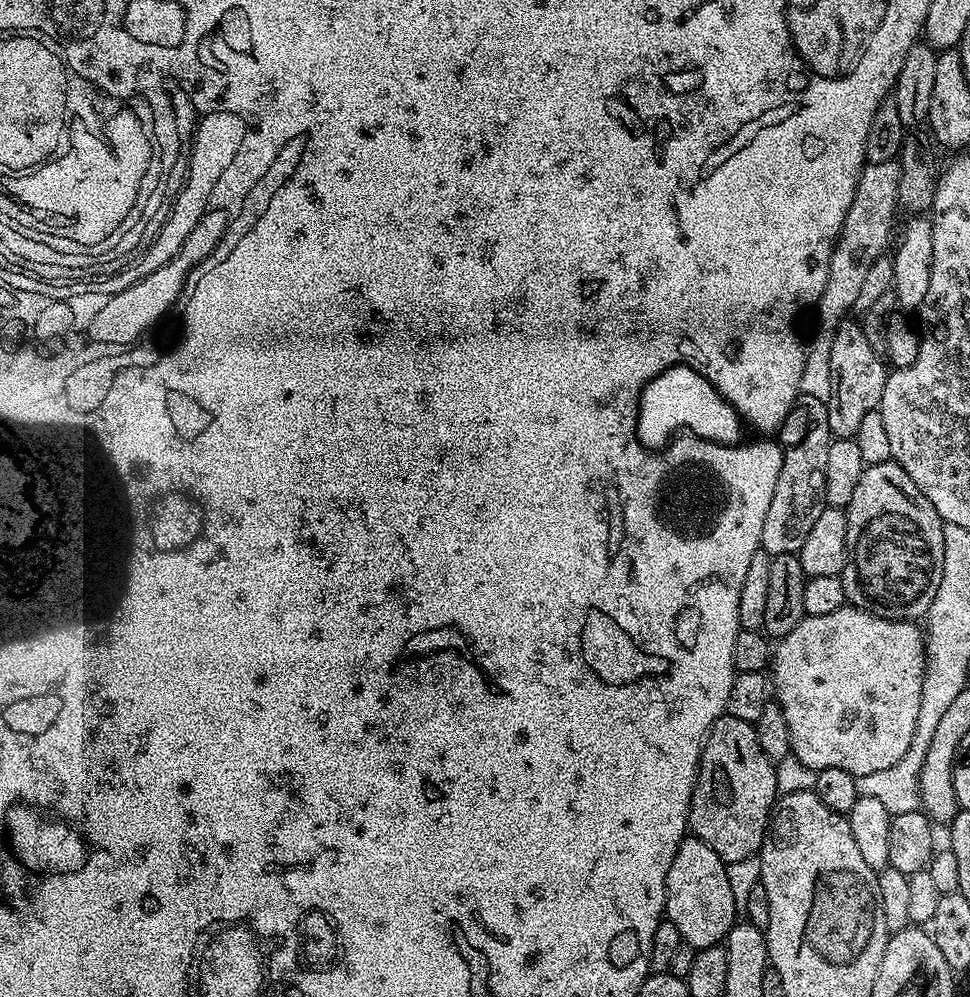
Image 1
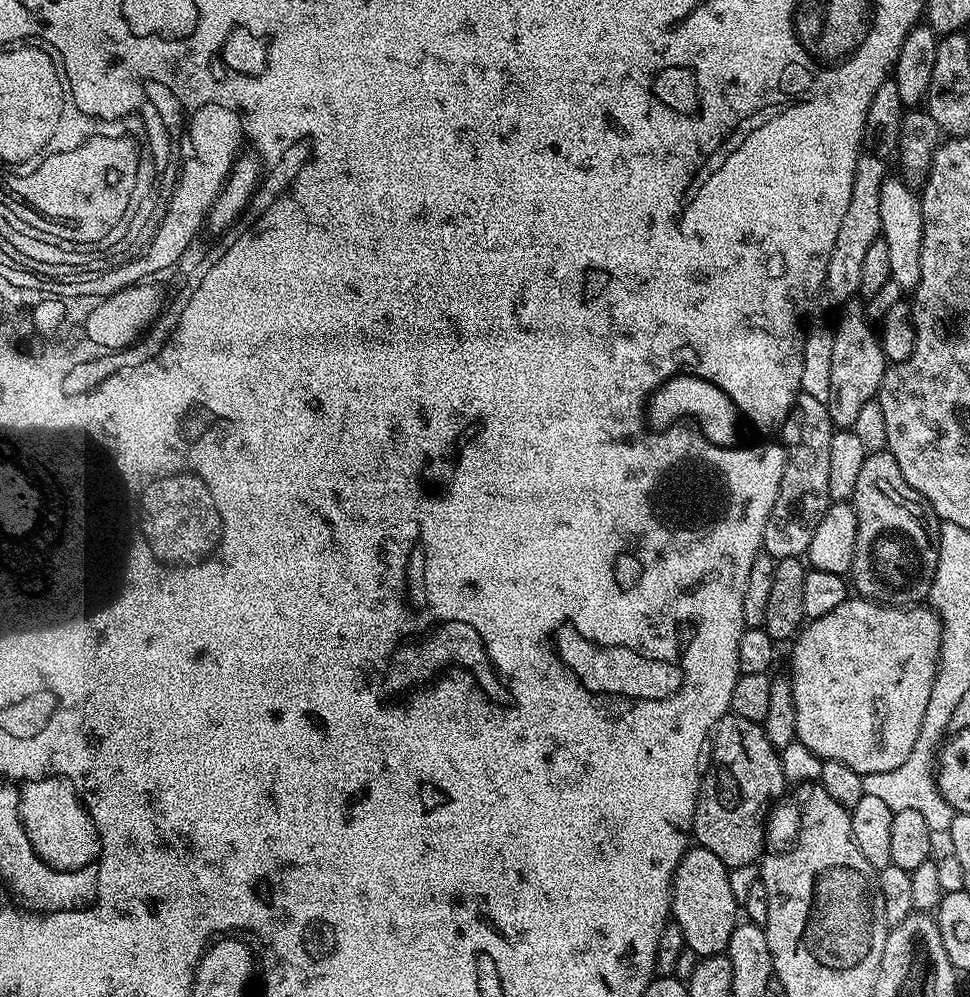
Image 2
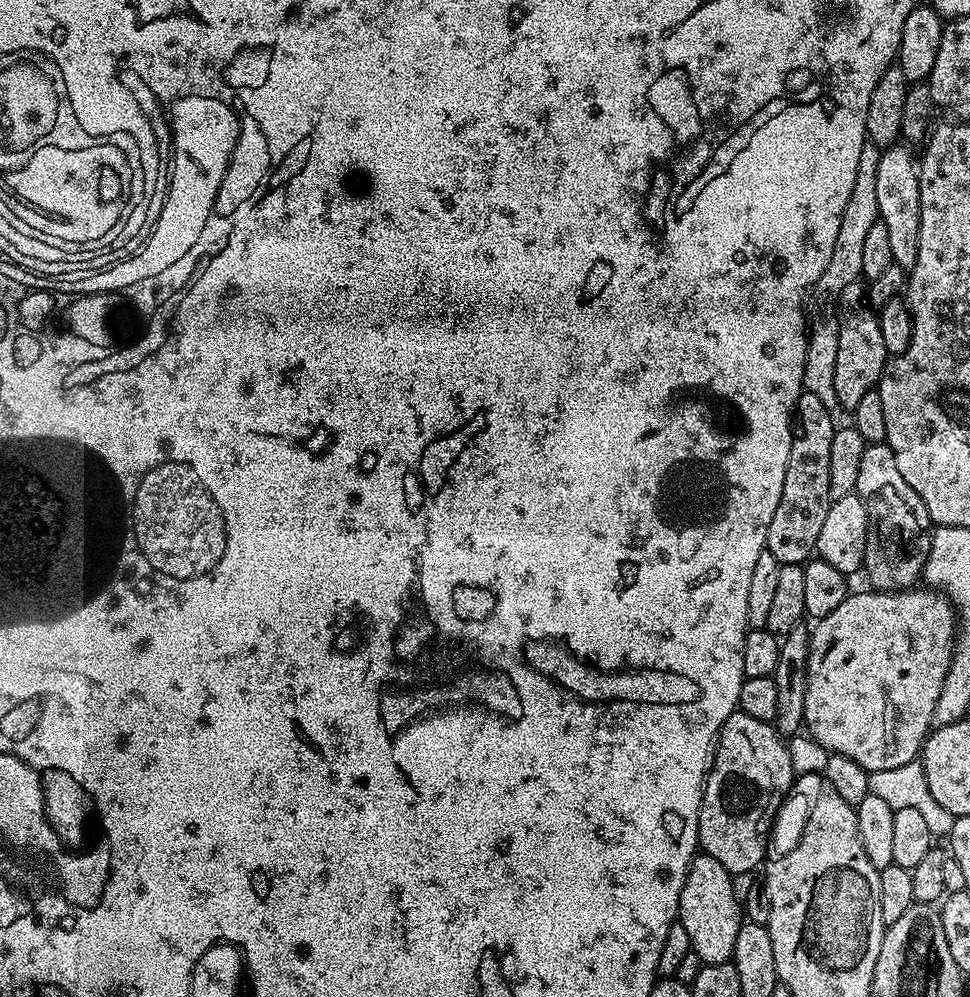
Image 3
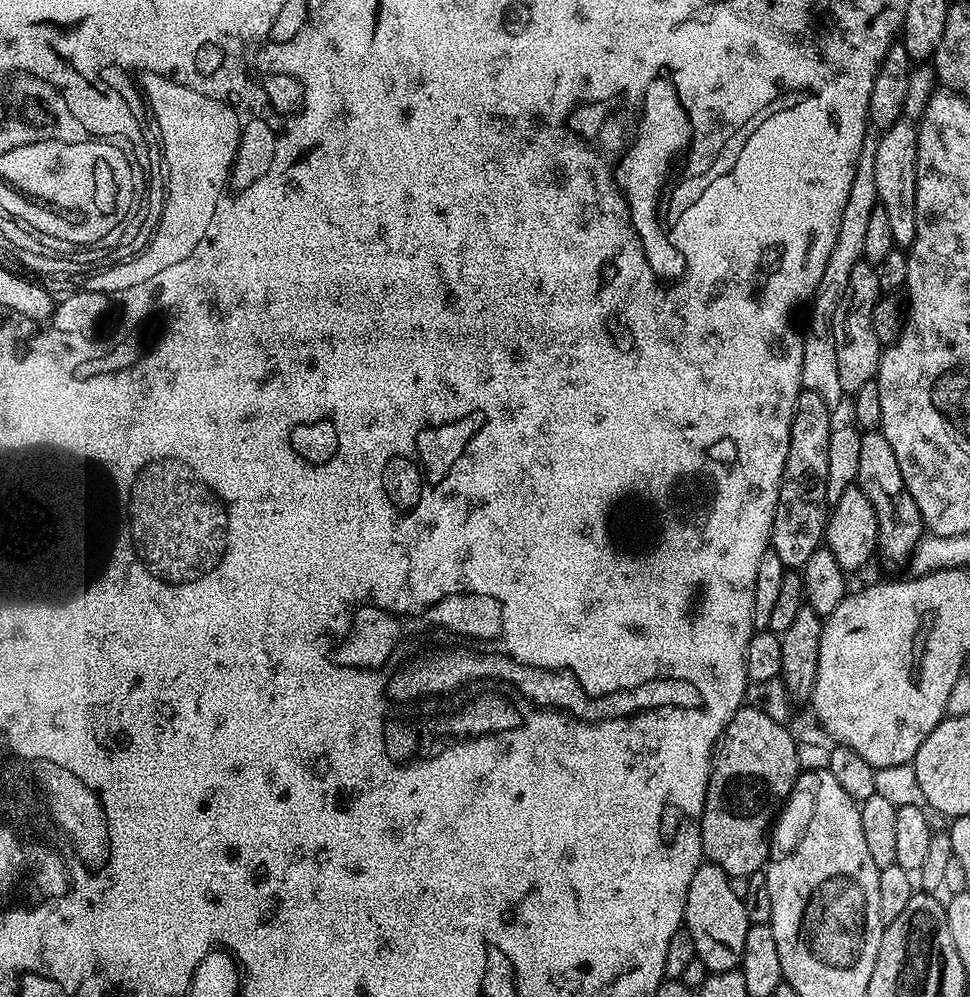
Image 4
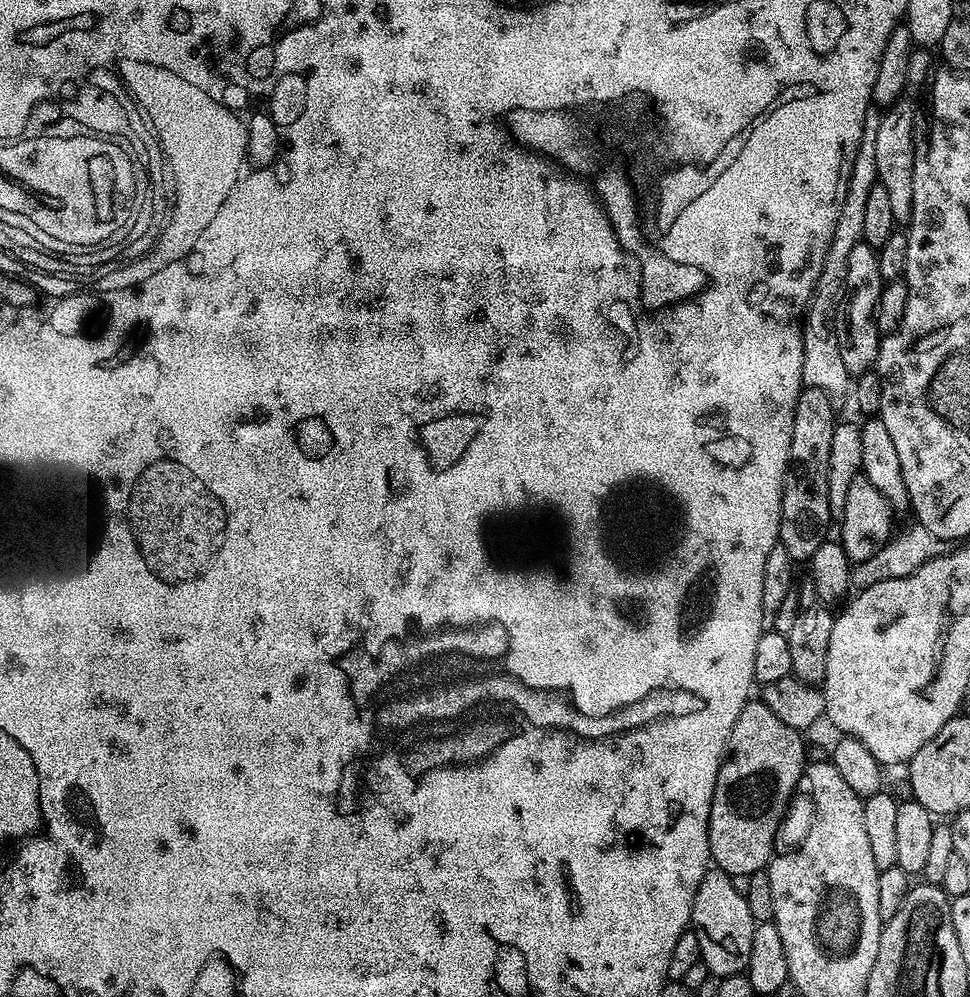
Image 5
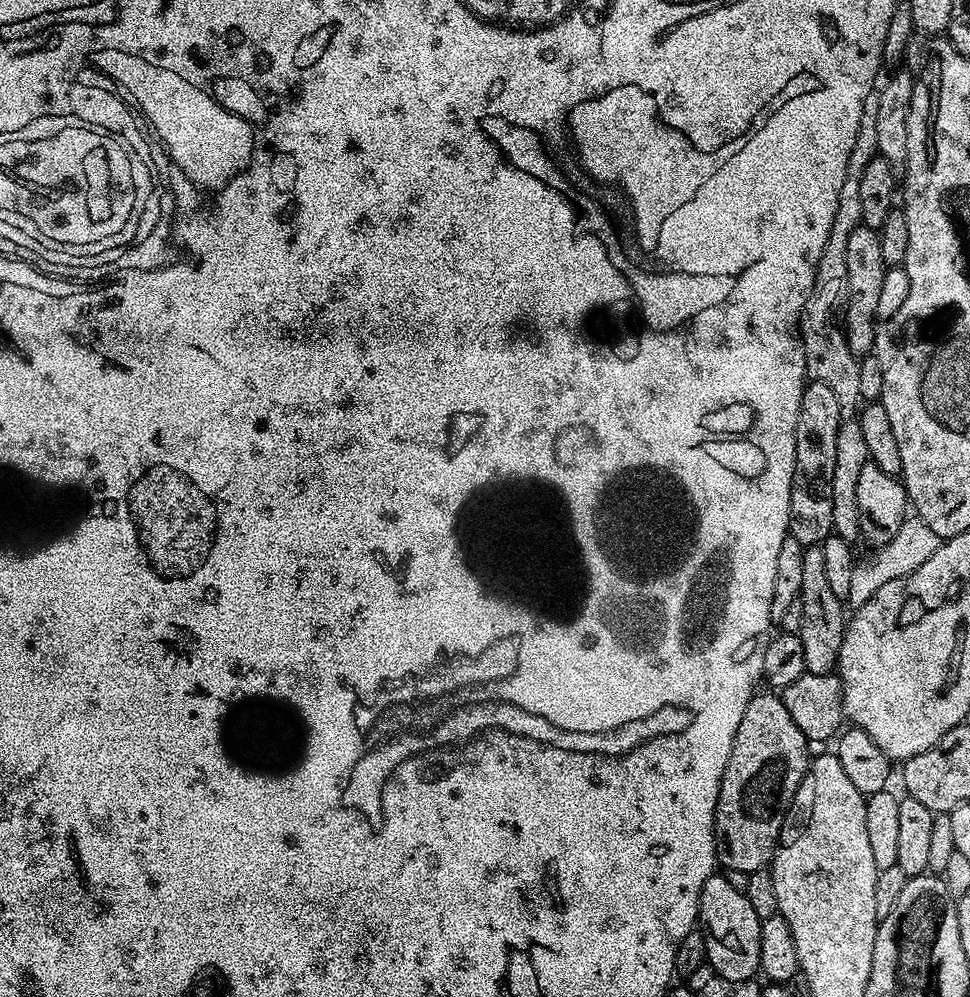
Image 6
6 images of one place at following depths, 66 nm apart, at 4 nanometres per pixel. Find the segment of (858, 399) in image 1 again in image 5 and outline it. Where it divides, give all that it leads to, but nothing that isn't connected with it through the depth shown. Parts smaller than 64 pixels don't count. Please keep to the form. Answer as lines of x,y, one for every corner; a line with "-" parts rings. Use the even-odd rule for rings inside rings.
861,242
850,250
850,258
846,258
846,295
836,324
836,337
840,343
842,362
853,378
875,369
880,349
882,333
876,328
875,315
886,281
878,270
879,257
877,249
867,242

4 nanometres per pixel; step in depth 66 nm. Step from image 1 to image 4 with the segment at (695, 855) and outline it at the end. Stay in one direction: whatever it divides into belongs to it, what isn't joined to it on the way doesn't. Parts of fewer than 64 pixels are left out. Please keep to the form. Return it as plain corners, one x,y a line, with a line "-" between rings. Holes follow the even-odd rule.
711,862
701,863
698,870
694,870
694,878
690,878
690,890
686,890
686,910
684,911
683,927
688,929
690,938
694,938
696,958
706,962
709,972
725,972
731,968
739,969
742,950
746,950
746,934
749,930
746,918
746,906
733,893
730,887
731,876
722,870
722,866

